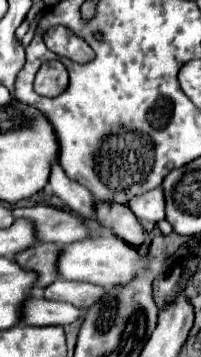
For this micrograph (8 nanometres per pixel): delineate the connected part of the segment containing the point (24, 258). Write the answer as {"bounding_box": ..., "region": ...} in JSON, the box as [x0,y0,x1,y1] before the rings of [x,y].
{"bounding_box":[16,242,60,288],"region":[[[36,242],[28,252],[20,252],[16,258],[16,264],[30,268],[30,272],[36,272],[40,280],[36,280],[36,288],[46,288],[54,280],[58,280],[56,274],[56,260],[58,260],[60,246],[58,244],[48,244],[48,242]]]}

